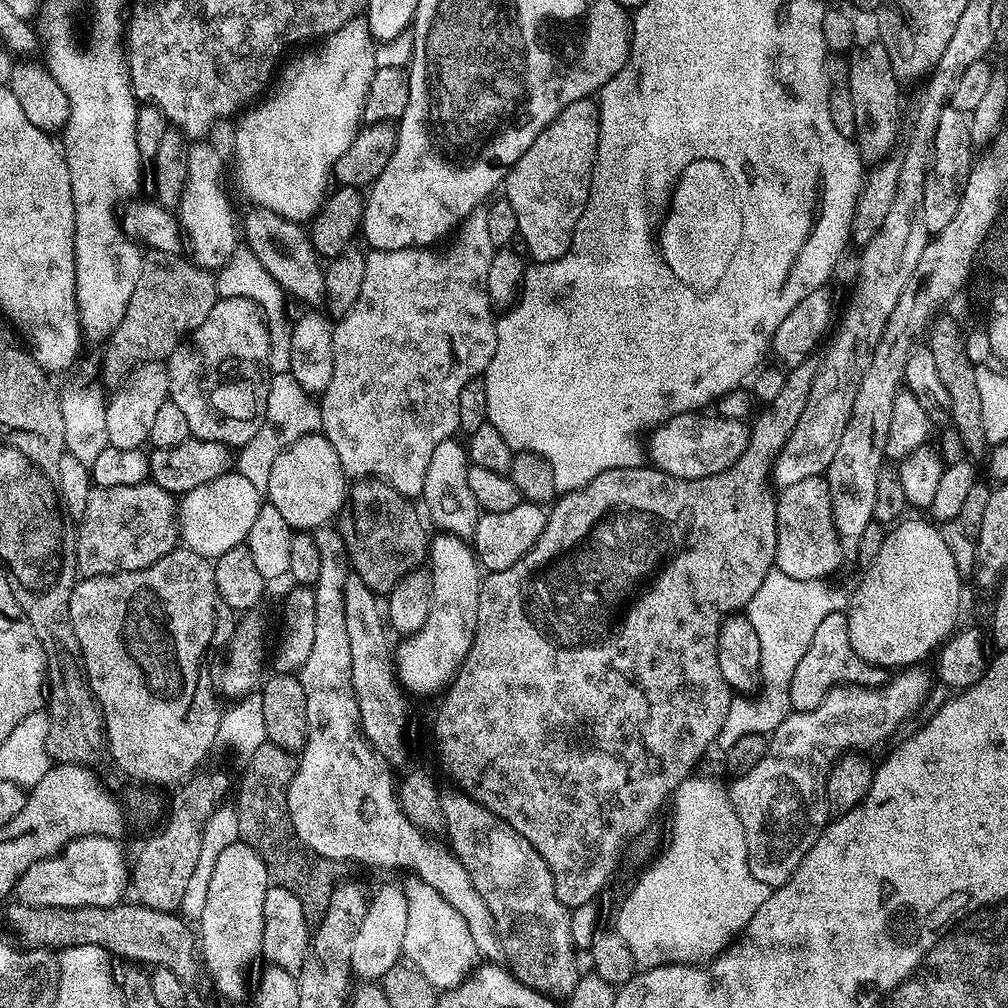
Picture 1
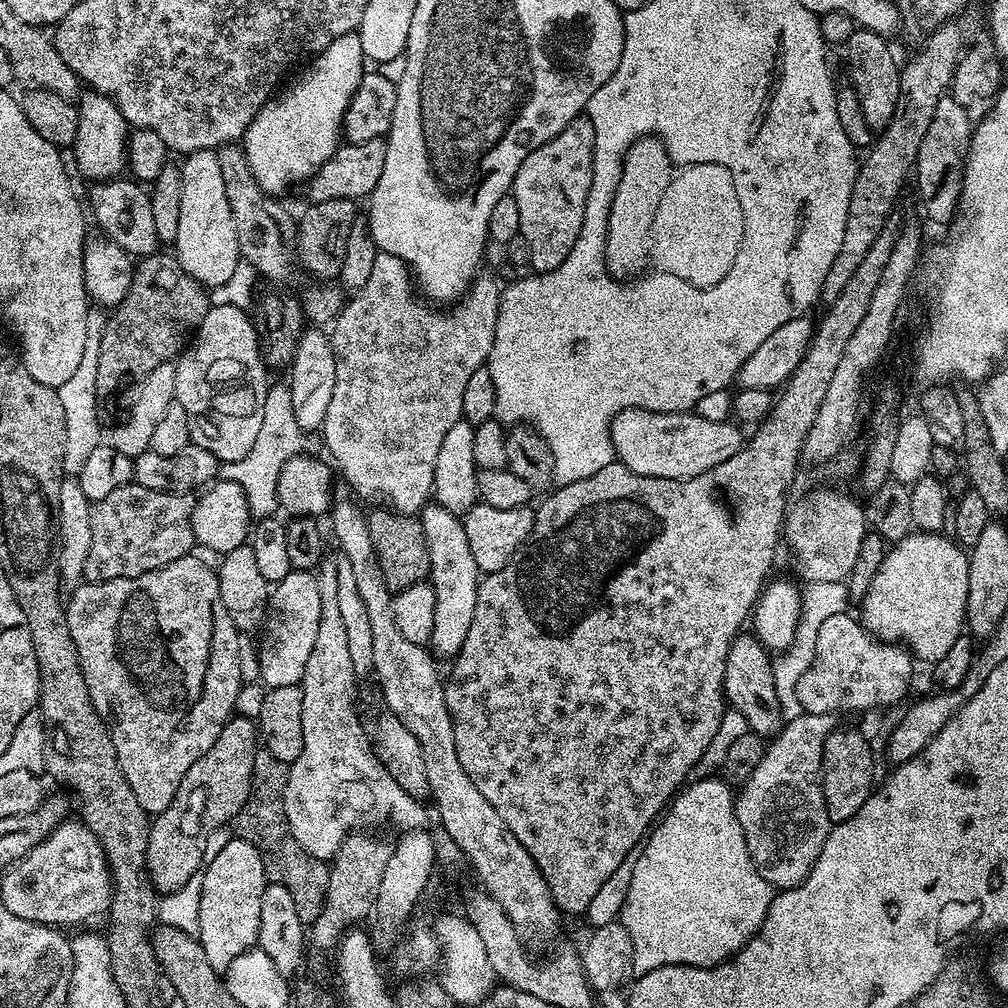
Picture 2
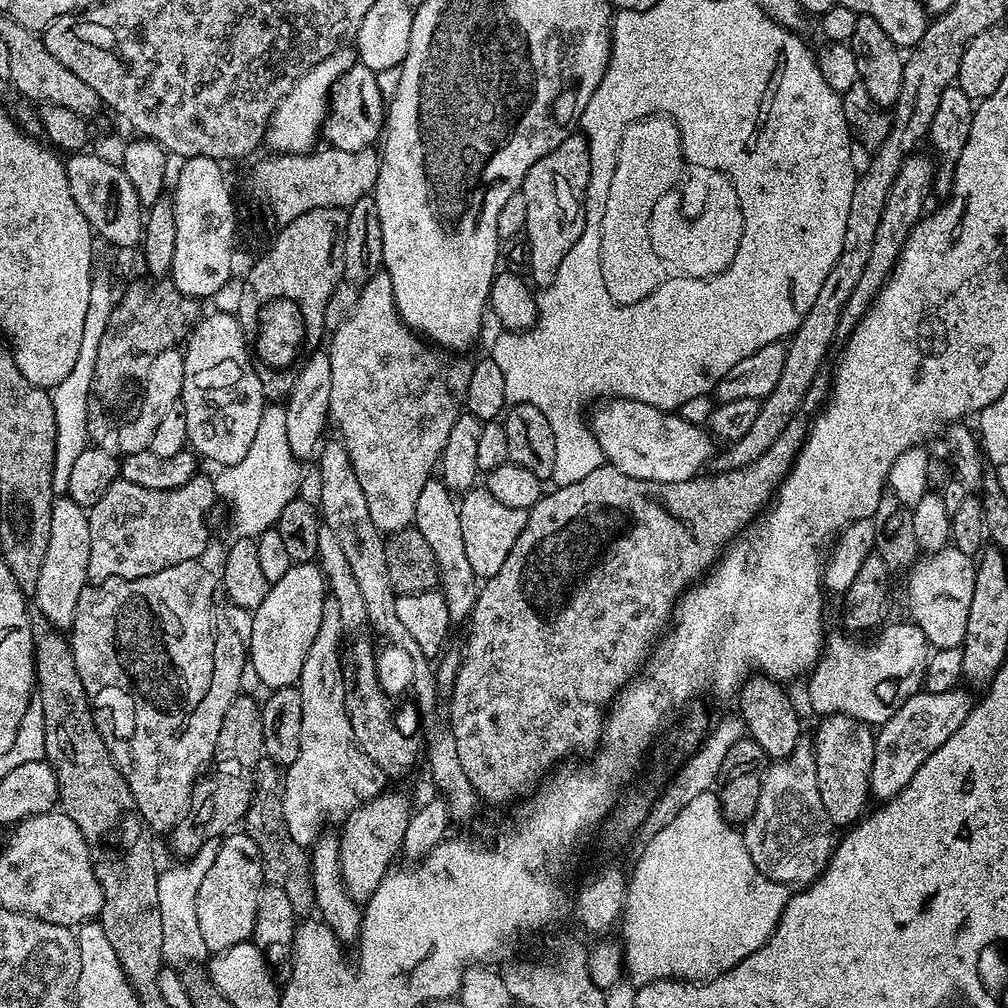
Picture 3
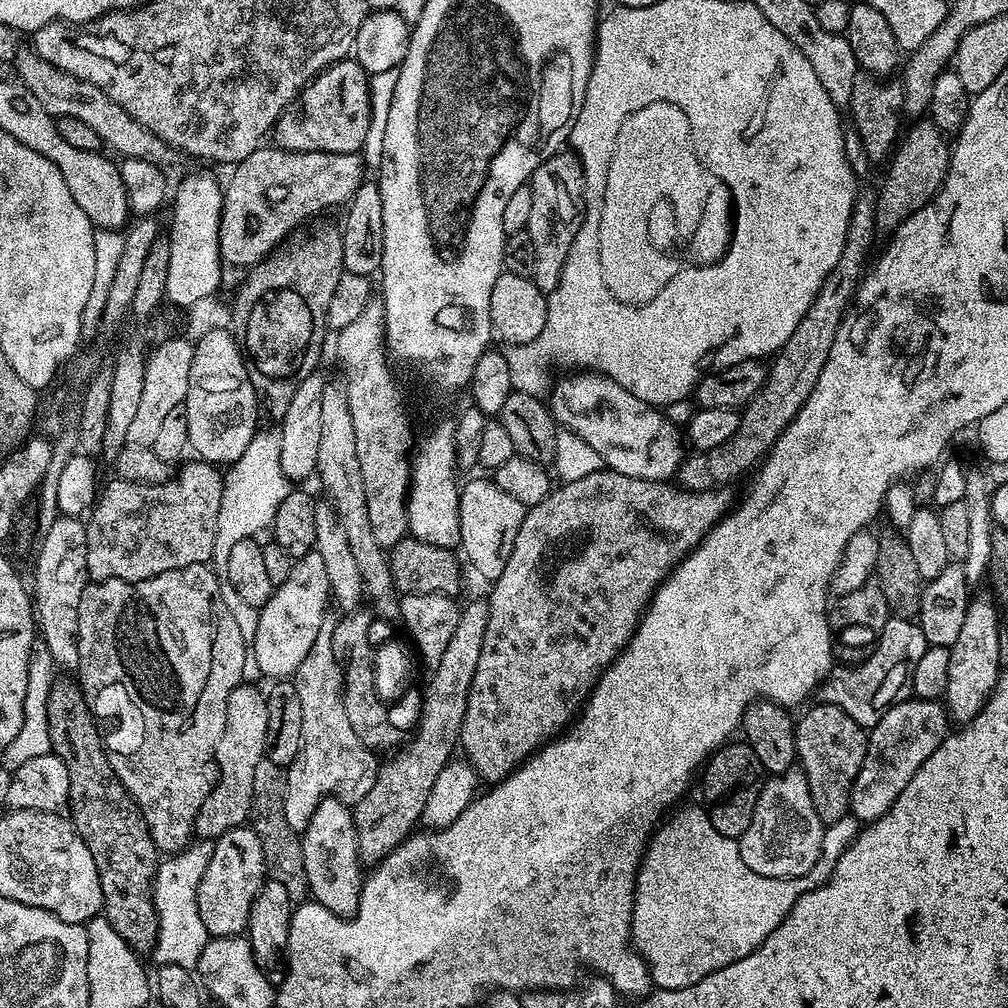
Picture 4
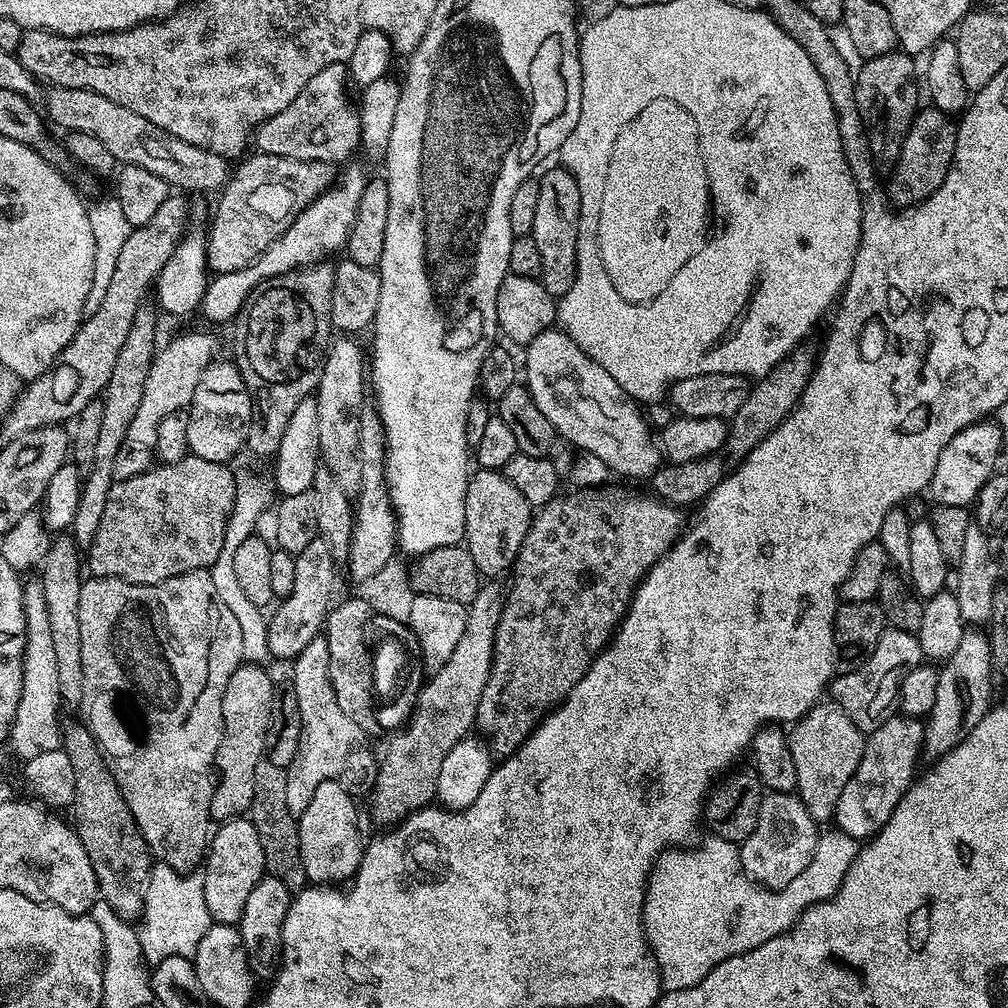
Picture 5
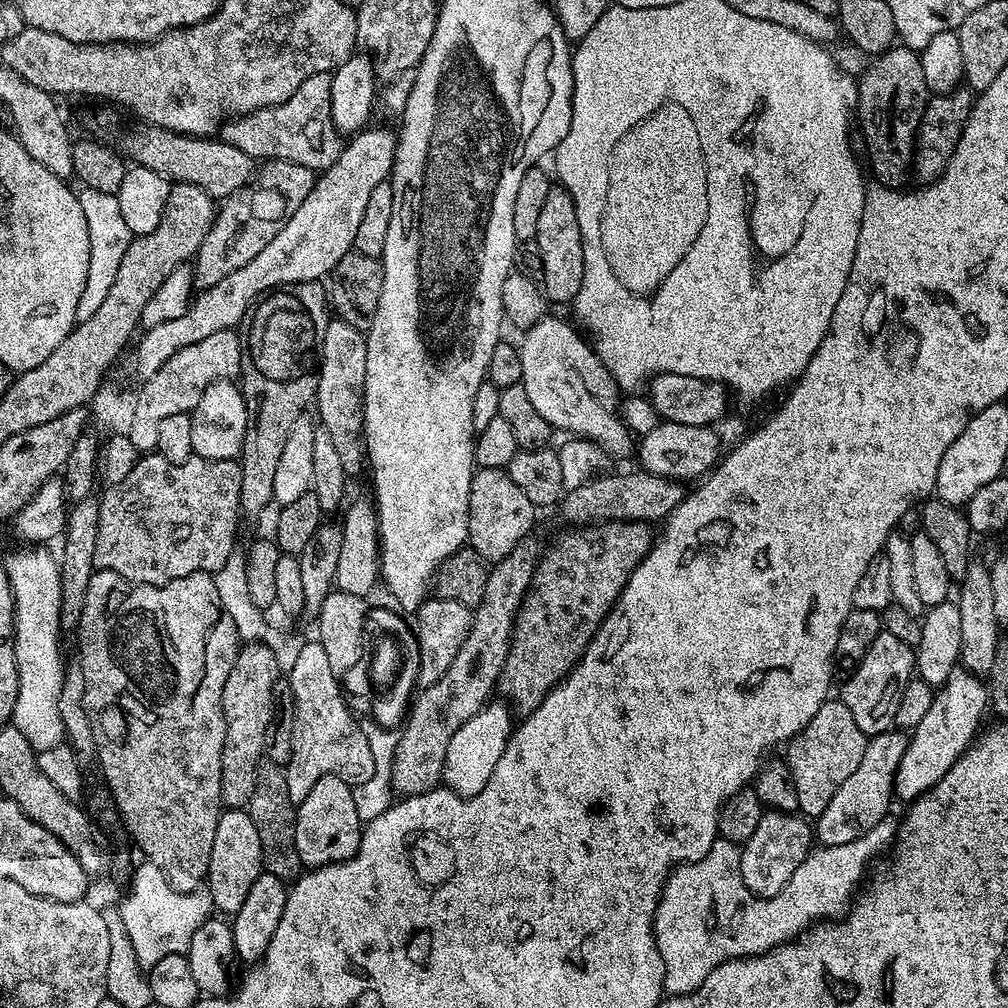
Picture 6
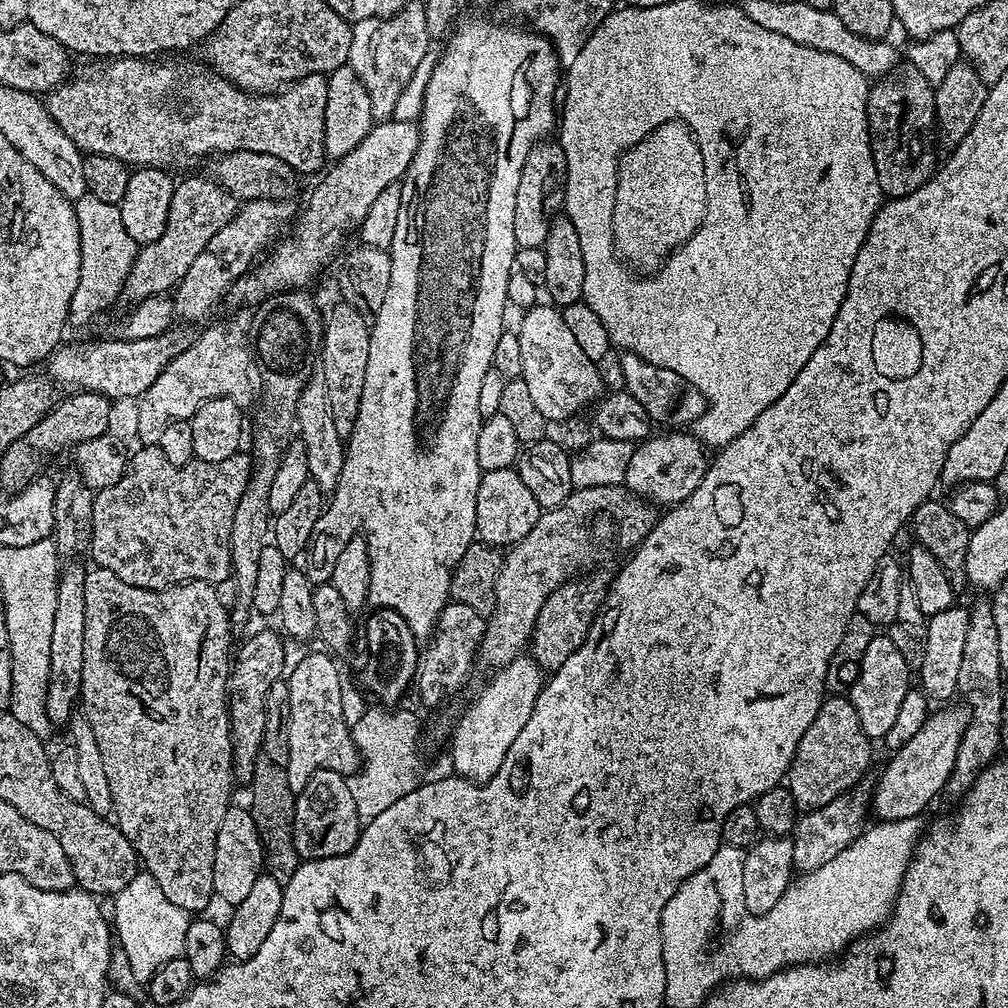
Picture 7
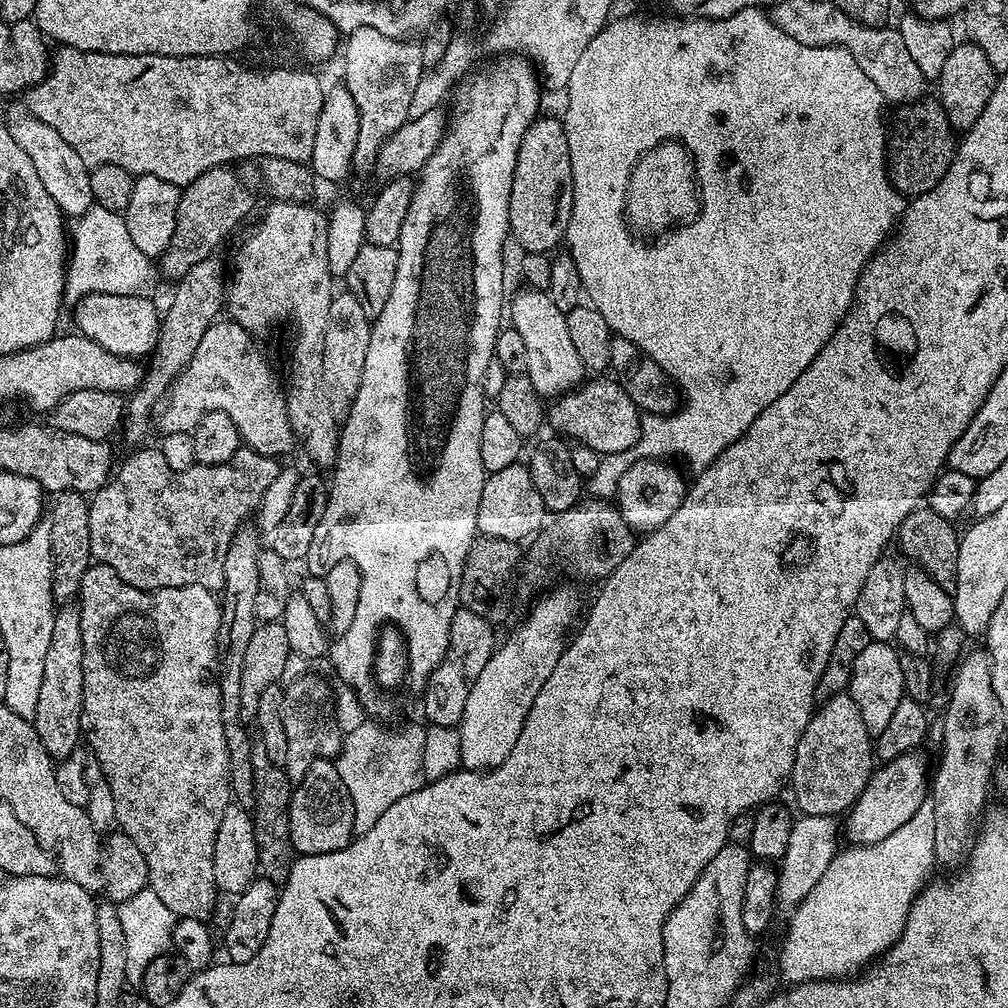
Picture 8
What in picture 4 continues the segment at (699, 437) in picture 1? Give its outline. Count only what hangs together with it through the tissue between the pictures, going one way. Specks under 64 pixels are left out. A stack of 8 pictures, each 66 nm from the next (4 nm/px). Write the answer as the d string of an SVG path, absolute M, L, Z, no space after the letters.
M587 370L577 373L551 385L550 407L557 425L582 438L613 472L630 478L671 481L686 455L681 429L670 423L659 407L634 398L630 390L618 386L609 376Z

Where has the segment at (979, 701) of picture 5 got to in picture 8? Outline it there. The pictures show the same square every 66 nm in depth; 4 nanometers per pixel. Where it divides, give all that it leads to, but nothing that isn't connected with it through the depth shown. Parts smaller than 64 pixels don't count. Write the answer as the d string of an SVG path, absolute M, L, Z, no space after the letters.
M913 750L893 760L885 760L873 771L862 794L852 803L843 821L842 832L853 845L873 844L882 838L890 838L898 826L906 826L910 818L930 796L930 766L920 757L919 751Z

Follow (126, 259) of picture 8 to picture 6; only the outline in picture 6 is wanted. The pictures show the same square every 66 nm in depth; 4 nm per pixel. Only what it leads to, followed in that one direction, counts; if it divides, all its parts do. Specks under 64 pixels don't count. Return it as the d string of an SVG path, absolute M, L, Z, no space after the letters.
M81 187L78 195L82 214L86 214L86 230L90 234L90 270L86 272L86 290L82 290L82 298L78 298L76 315L77 321L81 321L90 318L98 311L98 306L102 306L134 237L130 226L126 226L126 221L122 219L122 209L118 206L116 194L102 194L102 190Z

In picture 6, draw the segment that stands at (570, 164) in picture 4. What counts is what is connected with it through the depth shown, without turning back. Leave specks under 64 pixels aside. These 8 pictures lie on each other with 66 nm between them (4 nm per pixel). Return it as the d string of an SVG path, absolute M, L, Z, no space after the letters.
M553 186L546 194L546 202L542 205L542 214L538 218L535 242L538 250L542 250L542 270L544 271L542 291L544 296L553 305L554 303L571 305L576 299L578 290L582 290L584 263L582 262L582 234L578 230L578 218L574 214L574 202L564 188Z

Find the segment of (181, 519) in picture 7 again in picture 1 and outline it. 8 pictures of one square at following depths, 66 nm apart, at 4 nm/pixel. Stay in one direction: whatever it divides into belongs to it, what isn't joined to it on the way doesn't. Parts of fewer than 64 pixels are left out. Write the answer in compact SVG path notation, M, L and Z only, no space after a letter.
M151 482L138 486L93 487L86 498L86 510L78 520L80 537L74 540L77 573L87 578L113 576L117 570L142 570L173 552L178 547L174 539L177 513L172 511L177 504L173 493Z

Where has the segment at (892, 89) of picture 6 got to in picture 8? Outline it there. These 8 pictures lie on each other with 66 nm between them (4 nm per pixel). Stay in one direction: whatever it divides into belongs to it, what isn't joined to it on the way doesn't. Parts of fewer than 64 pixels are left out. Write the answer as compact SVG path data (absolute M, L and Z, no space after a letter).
M921 98L912 101L910 104L899 105L896 113L890 116L890 135L888 137L888 151L886 153L886 167L888 177L901 196L911 198L926 194L926 190L934 190L942 178L946 178L946 172L950 170L952 158L956 155L957 137L942 110L939 99Z

